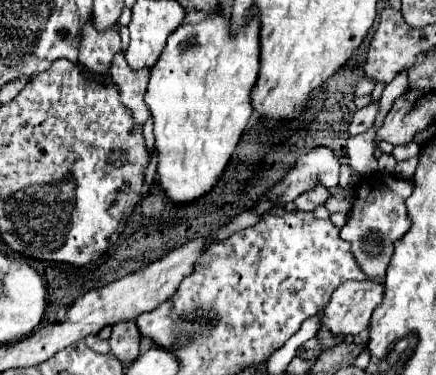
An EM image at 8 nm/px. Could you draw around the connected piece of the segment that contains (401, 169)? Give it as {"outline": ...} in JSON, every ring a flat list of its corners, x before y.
{"outline":[[409,158,409,160,405,160,405,162,399,162,399,164,395,166,395,174,401,176,401,178,411,178,411,176,415,174,417,162,419,162,417,158]]}

